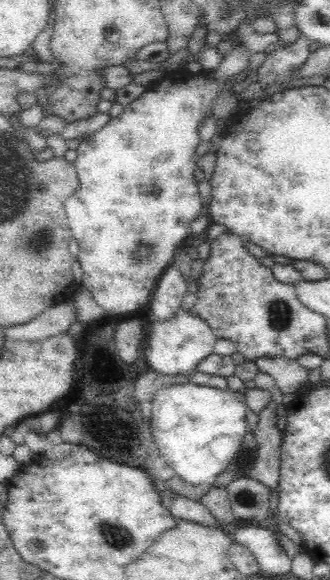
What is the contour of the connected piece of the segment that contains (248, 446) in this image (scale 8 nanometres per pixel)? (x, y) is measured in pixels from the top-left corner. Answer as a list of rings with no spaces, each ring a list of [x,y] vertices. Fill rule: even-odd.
[[[248,428],[242,448],[238,450],[234,460],[221,474],[218,474],[211,482],[214,486],[226,487],[231,480],[248,476],[248,472],[253,468],[257,458],[257,441],[255,441],[255,432]]]

